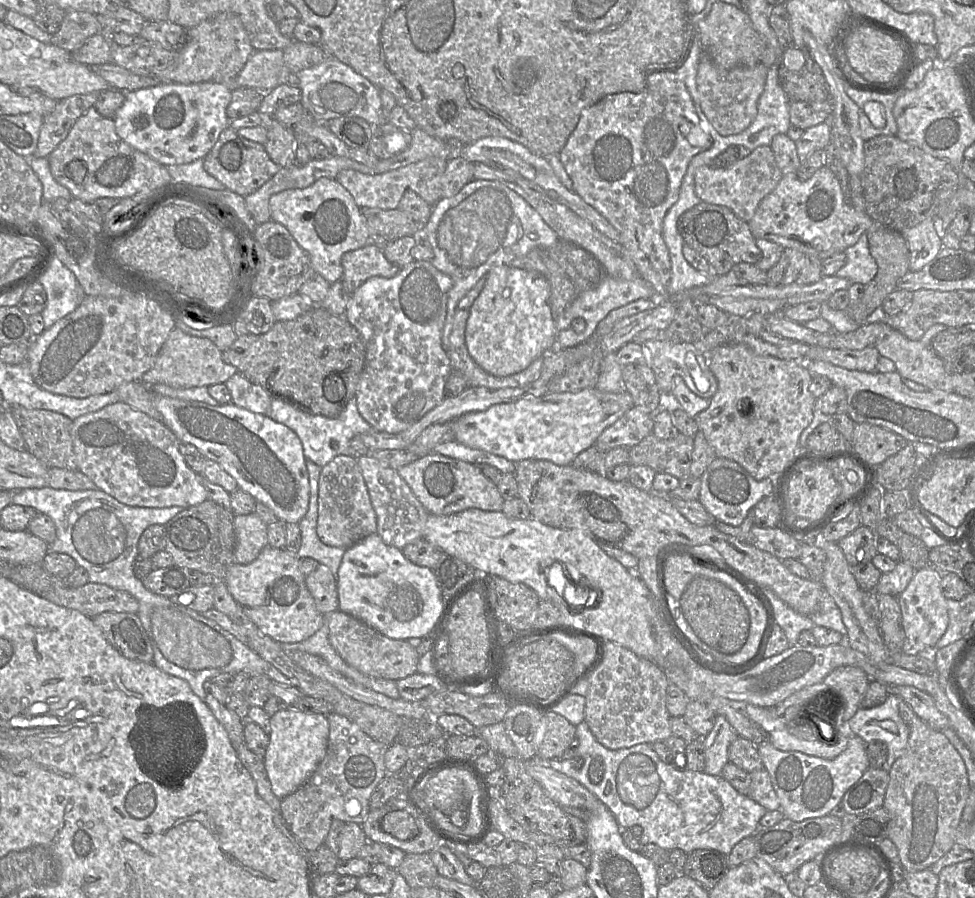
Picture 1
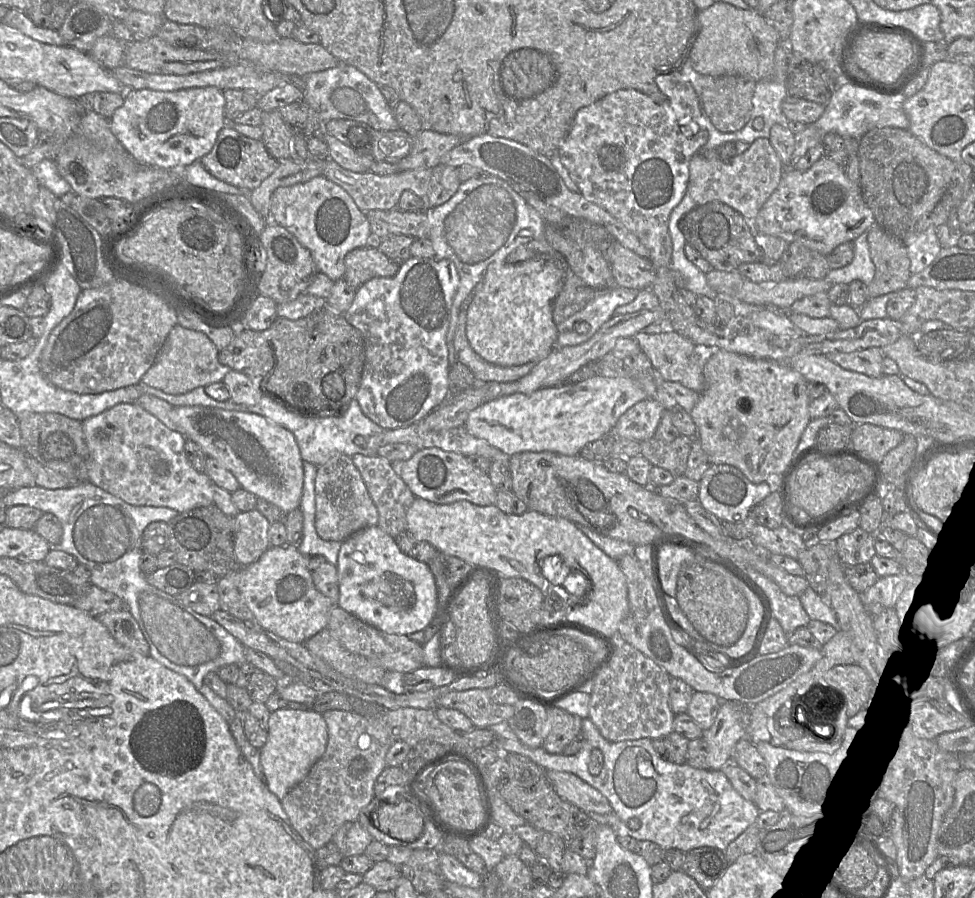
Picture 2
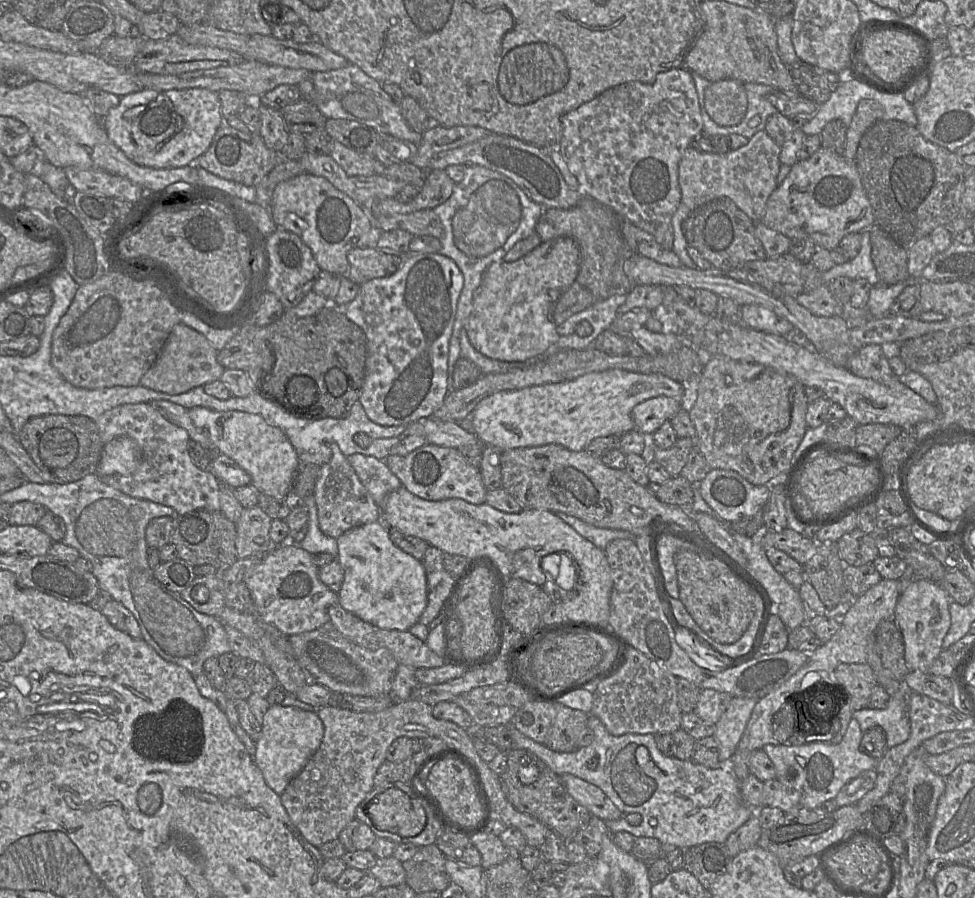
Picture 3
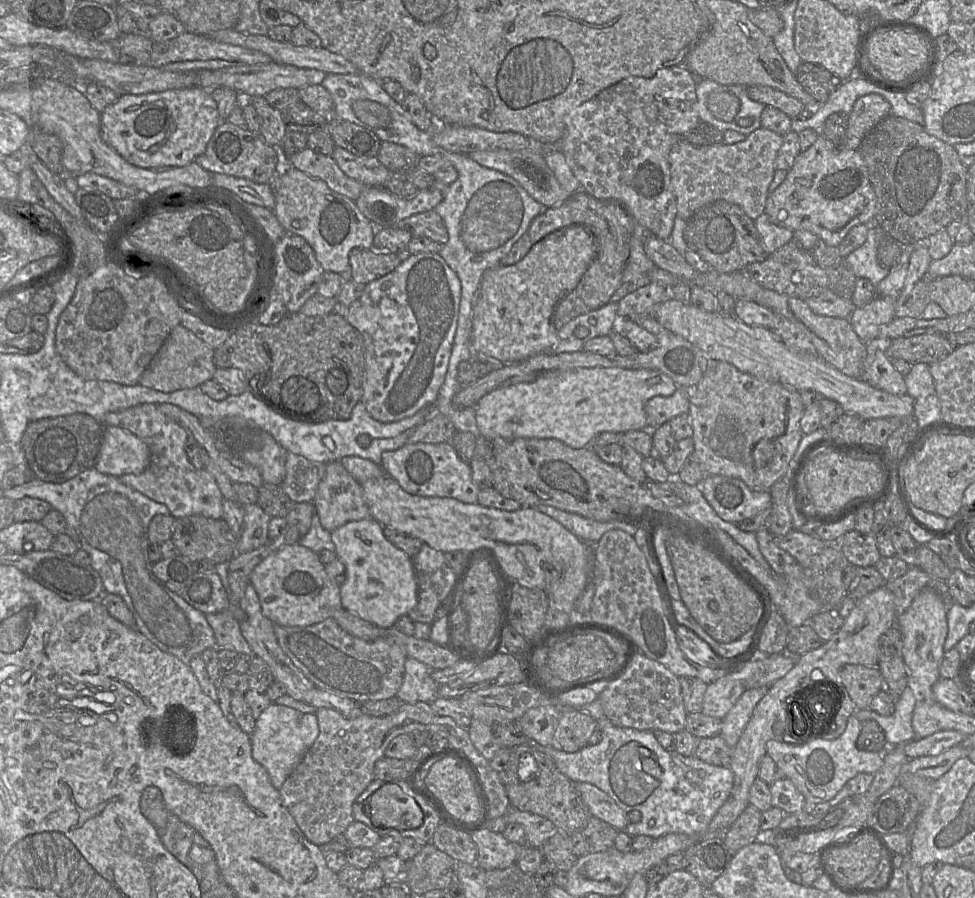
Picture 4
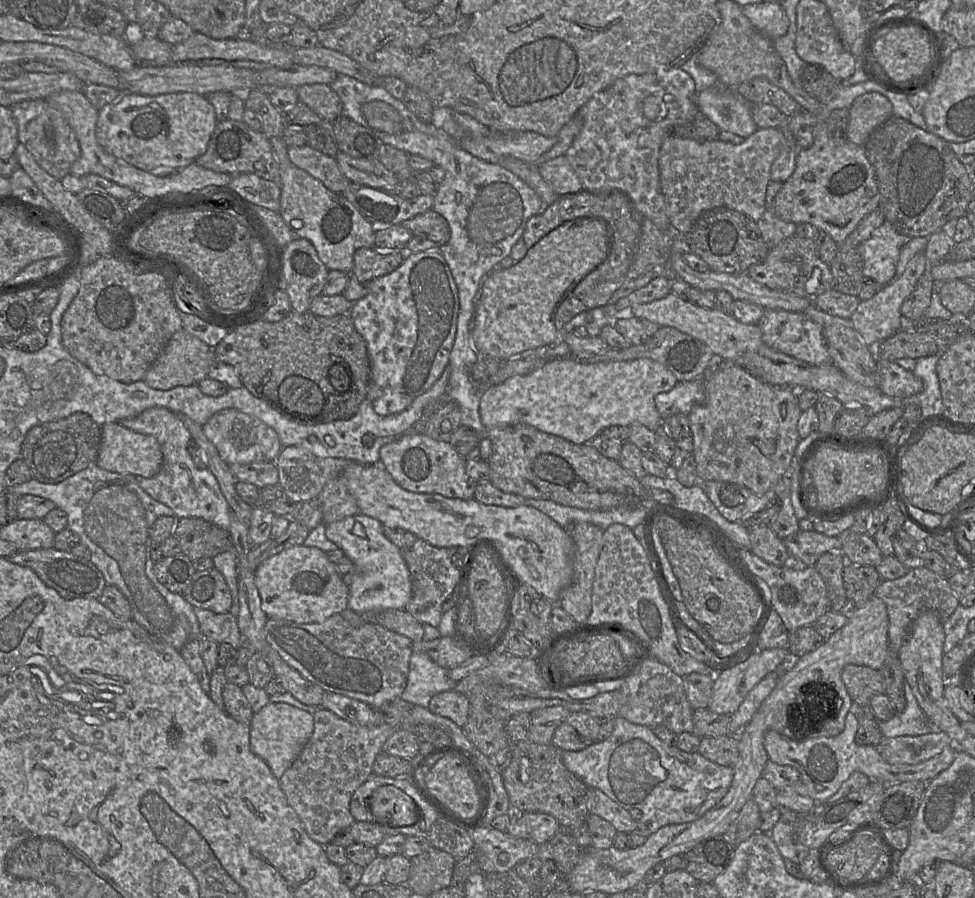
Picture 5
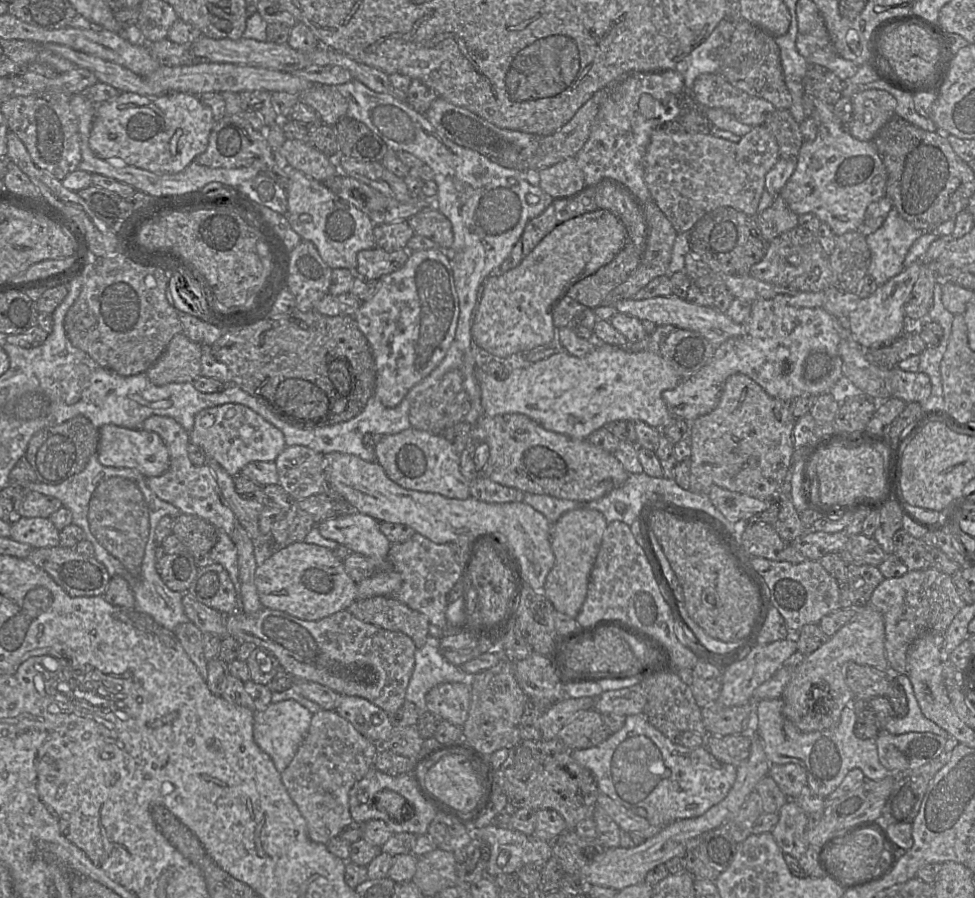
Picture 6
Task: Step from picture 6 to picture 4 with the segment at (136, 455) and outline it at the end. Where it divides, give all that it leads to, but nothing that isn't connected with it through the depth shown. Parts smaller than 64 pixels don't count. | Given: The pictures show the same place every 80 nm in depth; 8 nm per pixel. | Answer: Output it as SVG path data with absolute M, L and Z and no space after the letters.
M104 426L95 468L102 474L121 477L141 474L150 463L148 446L136 435L116 426Z

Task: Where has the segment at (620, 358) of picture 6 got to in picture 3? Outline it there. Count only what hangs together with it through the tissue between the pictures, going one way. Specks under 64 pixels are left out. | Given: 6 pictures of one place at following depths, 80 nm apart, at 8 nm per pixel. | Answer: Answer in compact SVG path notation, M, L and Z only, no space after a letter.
M609 369L571 381L495 392L476 405L471 417L474 434L483 444L502 450L558 444L579 452L586 450L597 437L621 436L636 430L631 415L633 408L657 396L687 401L690 391L662 374Z

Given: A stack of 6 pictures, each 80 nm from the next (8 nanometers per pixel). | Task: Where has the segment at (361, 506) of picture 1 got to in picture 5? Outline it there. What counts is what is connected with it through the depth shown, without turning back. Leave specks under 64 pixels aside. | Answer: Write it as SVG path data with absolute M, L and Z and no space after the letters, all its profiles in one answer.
M339 475L330 480L318 495L325 525L359 514L355 498L347 489L346 479Z

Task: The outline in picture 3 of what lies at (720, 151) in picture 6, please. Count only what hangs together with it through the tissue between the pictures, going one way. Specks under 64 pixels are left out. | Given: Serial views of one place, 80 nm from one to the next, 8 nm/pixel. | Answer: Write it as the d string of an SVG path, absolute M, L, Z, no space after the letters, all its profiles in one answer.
M765 130L754 134L748 143L724 154L703 153L689 146L678 165L678 182L681 202L689 209L715 198L732 200L753 222L760 222L766 202L778 186L781 146L777 145Z

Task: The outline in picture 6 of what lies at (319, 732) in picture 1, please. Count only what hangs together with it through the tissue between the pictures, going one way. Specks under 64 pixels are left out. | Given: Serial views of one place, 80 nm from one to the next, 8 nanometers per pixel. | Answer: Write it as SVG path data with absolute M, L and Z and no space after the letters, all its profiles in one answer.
M289 699L270 703L263 711L254 715L253 737L256 744L273 760L282 773L294 758L299 746L307 736L313 714L297 701Z

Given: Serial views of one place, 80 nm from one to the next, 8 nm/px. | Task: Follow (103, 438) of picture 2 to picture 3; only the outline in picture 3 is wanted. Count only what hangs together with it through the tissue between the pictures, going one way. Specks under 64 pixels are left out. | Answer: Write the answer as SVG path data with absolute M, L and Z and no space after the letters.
M150 403L124 404L115 407L102 414L96 420L96 425L103 444L124 436L135 440L141 450L141 462L134 473L101 476L103 483L130 497L171 507L175 510L176 515L184 515L200 509L220 511L221 482L210 470L202 471L193 463L188 453L190 438L187 431L165 419Z

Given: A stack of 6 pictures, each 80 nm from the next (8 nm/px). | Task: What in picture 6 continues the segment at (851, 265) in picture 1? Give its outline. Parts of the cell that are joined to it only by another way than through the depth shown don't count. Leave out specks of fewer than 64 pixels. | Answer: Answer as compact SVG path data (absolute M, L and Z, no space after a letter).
M892 207L881 227L866 236L871 252L868 274L878 286L904 270L904 259L910 247L923 234L922 230L911 226Z

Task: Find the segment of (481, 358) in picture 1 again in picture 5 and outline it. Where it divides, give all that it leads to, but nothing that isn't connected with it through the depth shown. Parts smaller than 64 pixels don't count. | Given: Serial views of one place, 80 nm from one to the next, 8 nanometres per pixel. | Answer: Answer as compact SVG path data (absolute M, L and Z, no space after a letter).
M600 218L566 221L541 238L516 265L493 270L474 297L471 338L483 354L499 361L560 338L554 324L559 305L608 256L610 229Z

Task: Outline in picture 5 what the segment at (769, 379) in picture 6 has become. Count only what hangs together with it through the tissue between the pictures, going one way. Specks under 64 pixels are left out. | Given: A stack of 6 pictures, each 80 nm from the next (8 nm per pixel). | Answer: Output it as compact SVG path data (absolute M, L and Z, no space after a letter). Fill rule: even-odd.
M765 309L762 318L757 324L762 331L762 340L767 346L809 365L818 366L832 363L821 326L803 312ZM703 379L677 382L668 392L655 396L655 406L663 419L676 414L688 415L696 404L705 400Z

